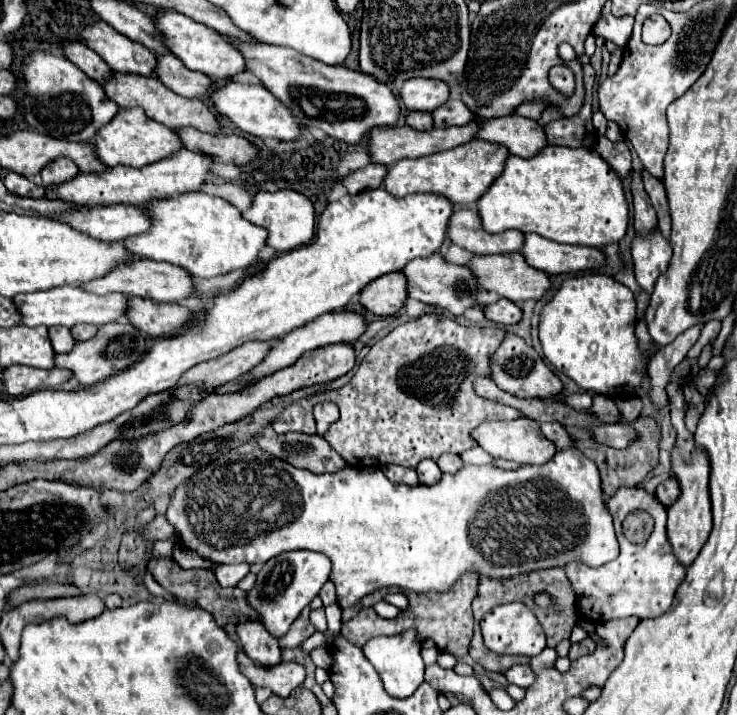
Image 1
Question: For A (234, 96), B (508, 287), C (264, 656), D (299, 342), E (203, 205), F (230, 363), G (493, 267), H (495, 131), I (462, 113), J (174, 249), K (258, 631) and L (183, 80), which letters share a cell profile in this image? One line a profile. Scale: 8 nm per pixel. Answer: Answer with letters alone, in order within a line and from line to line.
A
B G
C K
D
E J
F
H
I
L

